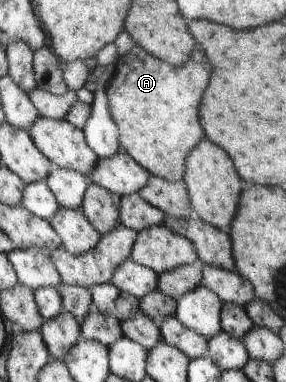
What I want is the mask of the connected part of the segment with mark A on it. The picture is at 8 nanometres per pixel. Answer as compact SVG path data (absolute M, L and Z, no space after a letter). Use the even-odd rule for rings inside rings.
M139 46L119 56L115 66L116 73L106 93L120 132L121 149L149 174L169 182L183 181L187 155L205 136L199 124L199 102L207 88L211 66L189 60L182 67L176 67Z

